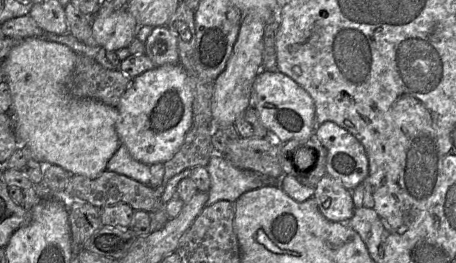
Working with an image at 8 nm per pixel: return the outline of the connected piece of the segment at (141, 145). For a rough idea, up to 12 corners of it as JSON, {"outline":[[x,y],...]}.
{"outline":[[180,64],[132,79],[116,132],[130,155],[164,164],[193,125]]}

